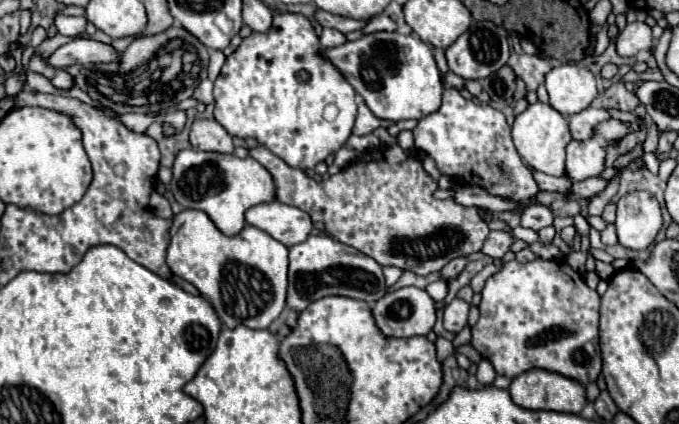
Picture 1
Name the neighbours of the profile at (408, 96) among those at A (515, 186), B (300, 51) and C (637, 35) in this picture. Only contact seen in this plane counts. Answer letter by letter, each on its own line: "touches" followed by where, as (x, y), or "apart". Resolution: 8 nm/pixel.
A: touches (438, 107)
B: touches (339, 71)
C: apart

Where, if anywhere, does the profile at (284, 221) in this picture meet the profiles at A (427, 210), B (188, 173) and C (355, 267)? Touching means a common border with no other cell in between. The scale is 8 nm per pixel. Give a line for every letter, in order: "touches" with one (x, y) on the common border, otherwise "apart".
A: touches (296, 208)
B: touches (254, 206)
C: touches (300, 242)

